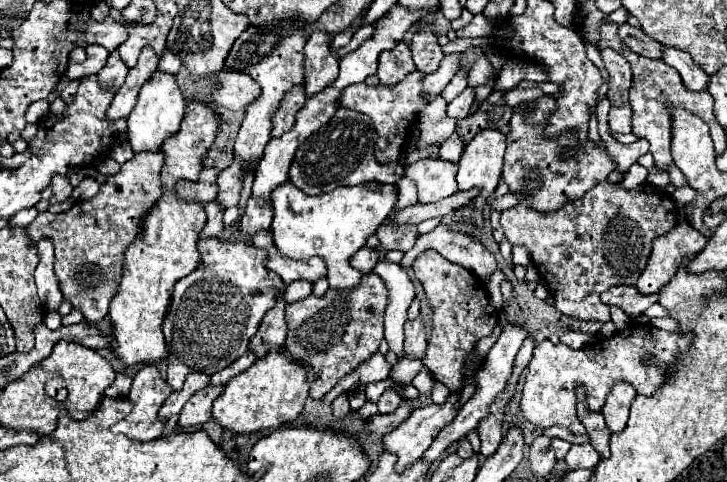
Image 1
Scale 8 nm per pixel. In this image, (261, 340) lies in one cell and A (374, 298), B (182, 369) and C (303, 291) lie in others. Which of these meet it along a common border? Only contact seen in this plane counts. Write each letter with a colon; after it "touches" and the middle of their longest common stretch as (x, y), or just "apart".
A: touches (286, 323)
B: touches (262, 318)
C: touches (284, 297)

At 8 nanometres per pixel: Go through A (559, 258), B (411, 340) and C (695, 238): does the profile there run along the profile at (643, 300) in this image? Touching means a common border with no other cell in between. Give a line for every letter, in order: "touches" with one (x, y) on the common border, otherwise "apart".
A: touches (611, 287)
B: apart
C: touches (644, 293)

